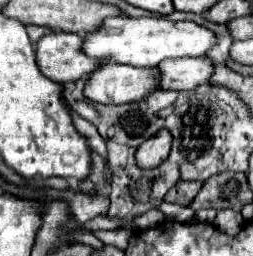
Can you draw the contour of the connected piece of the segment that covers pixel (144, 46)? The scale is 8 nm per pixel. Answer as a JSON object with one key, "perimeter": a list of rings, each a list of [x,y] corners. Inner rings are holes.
{"perimeter":[[[115,16],[115,18],[107,18],[95,32],[85,34],[81,52],[95,60],[131,64],[135,68],[153,68],[165,58],[183,58],[183,56],[171,56],[171,54],[203,56],[213,44],[215,44],[215,34],[203,26],[197,26],[195,22],[171,22],[167,18]],[[185,48],[193,48],[195,54],[187,54]]]}

